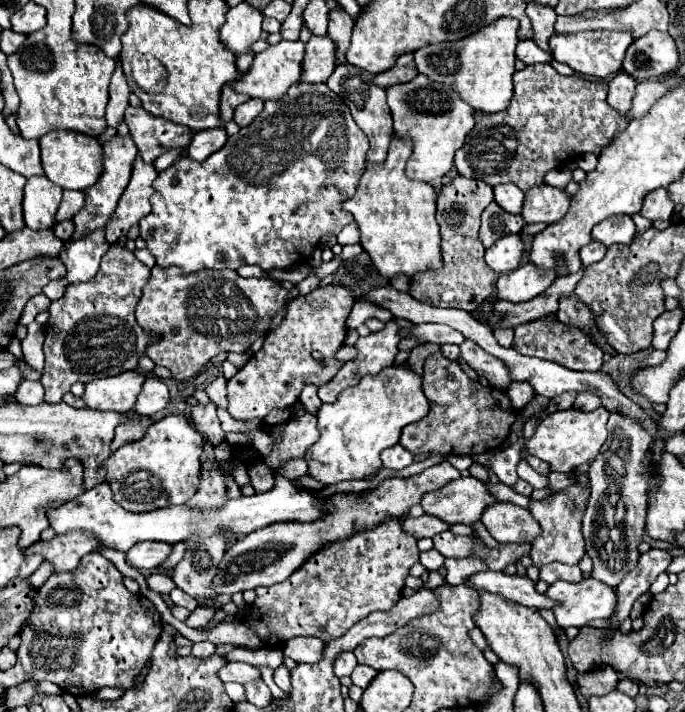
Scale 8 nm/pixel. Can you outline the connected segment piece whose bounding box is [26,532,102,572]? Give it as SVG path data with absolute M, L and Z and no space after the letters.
M64 532L56 534L48 542L38 540L26 550L26 554L42 554L44 560L54 564L56 572L70 572L80 564L82 556L100 548L102 544L92 536L92 532Z

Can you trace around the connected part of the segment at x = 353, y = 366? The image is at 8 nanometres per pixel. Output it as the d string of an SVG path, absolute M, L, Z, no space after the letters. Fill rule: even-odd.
M394 318L380 332L372 332L366 338L358 338L358 356L346 362L328 384L318 388L320 400L332 404L344 388L356 386L362 376L378 374L382 368L390 366L398 354L398 342L400 326Z

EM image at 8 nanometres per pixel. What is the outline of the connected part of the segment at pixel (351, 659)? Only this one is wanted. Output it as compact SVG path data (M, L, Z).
M342 652L338 658L336 658L336 662L334 662L334 674L338 676L338 678L342 678L342 676L350 676L352 674L352 670L356 668L356 656L354 656L354 652Z

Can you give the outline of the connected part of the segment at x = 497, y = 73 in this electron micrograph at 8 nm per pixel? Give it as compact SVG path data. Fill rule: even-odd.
M500 18L488 24L486 28L466 36L456 42L440 42L418 48L414 52L414 62L420 74L428 78L448 84L452 90L460 94L460 98L472 108L482 112L500 112L508 108L512 100L512 74L516 72L514 48L518 44L520 22L512 18Z

